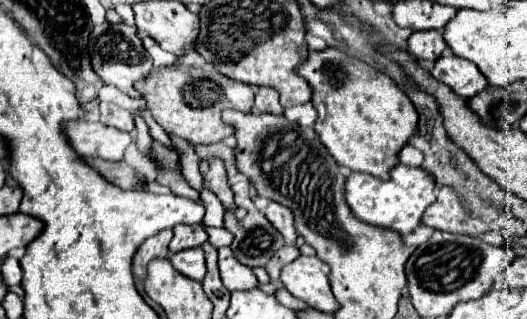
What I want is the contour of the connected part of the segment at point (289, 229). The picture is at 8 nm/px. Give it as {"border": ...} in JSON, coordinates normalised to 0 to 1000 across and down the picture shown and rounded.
{"border":[[[510,633],[507,646],[507,665],[503,665],[503,683],[518,702],[518,715],[537,740],[537,759],[541,771],[552,771],[560,765],[560,746],[564,746],[564,727],[556,721],[556,671],[548,652],[526,639],[526,633]]]}

